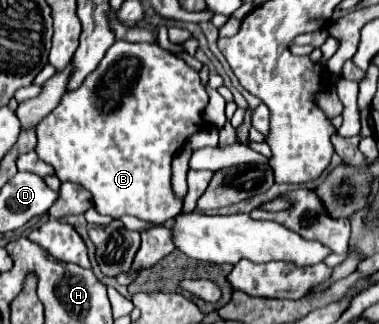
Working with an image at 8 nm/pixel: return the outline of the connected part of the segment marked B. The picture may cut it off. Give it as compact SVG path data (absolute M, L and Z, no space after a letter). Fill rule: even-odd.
M116 41L84 83L74 91L66 91L58 107L38 123L36 153L54 167L60 181L86 187L92 193L92 203L98 213L110 215L112 219L134 215L162 225L182 211L182 201L176 201L170 185L170 161L174 153L206 125L206 105L206 85L198 71L182 57L162 49L158 43Z

